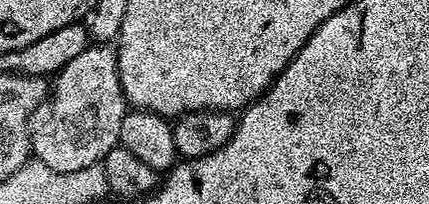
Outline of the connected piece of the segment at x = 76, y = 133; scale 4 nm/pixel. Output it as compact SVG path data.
M107 43L88 44L87 49L77 55L77 59L65 63L62 71L54 75L47 100L42 101L31 113L31 152L38 161L45 163L45 167L53 167L53 171L62 173L99 165L103 157L119 145L121 119L125 119L128 111L129 106L119 78L116 50Z

